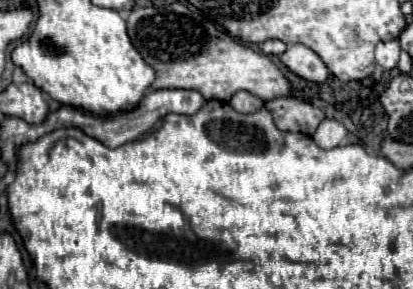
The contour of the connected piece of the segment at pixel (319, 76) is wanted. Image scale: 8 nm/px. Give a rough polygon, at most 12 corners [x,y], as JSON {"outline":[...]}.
{"outline":[[293,44],[281,62],[303,80],[321,84],[329,70],[307,46]]}

